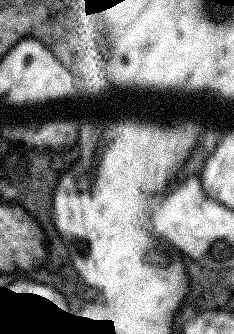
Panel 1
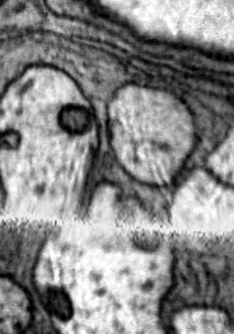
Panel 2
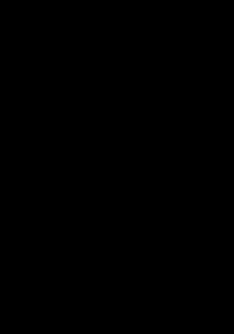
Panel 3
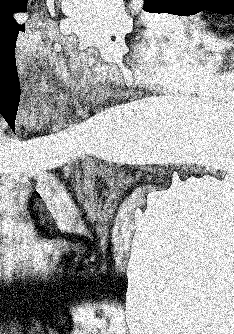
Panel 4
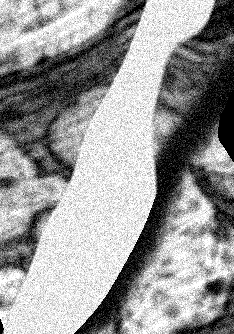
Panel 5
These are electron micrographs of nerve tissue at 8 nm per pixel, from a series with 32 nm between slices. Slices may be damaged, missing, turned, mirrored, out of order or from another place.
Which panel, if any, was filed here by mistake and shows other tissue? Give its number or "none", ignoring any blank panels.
none

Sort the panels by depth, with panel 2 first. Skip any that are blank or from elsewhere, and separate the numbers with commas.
2, 4, 1, 5

